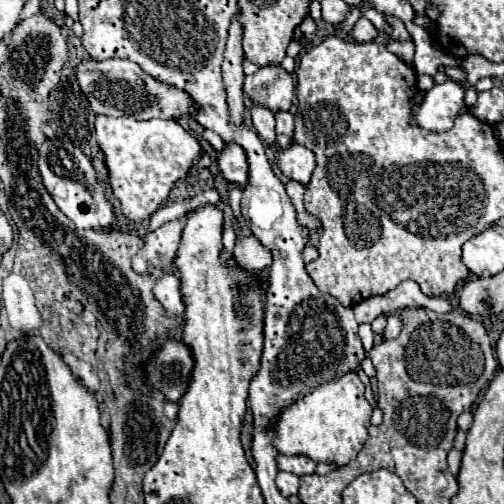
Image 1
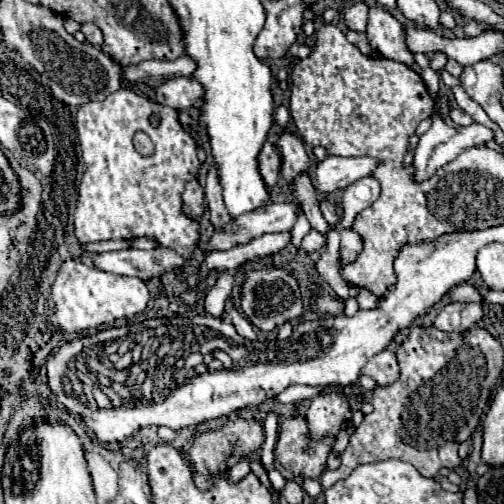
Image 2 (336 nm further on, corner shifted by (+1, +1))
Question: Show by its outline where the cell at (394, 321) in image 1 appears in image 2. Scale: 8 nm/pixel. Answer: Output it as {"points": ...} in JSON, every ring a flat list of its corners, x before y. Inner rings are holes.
{"points":[[470,283,456,285,448,295,450,295,450,301,480,301,482,303,480,293]]}

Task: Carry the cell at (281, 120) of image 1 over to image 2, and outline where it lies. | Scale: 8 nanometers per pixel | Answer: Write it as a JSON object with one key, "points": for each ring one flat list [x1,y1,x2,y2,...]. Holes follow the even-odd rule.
{"points":[[300,173,300,177,296,177,296,181,292,181,292,195,300,201,300,207,302,207,304,215,308,217,312,229,316,229,322,235,328,233,330,225,326,223,326,219,322,217,322,213,318,209,318,195,312,187,308,173]]}

